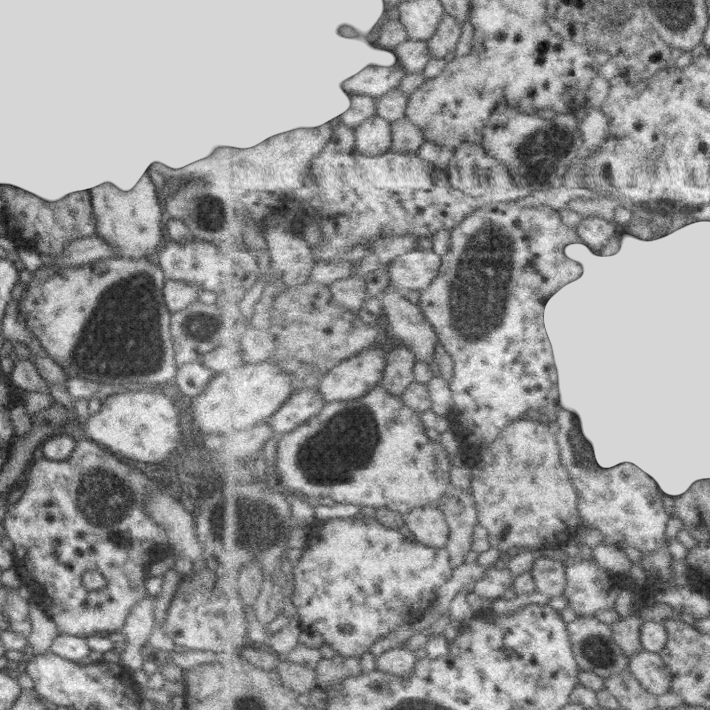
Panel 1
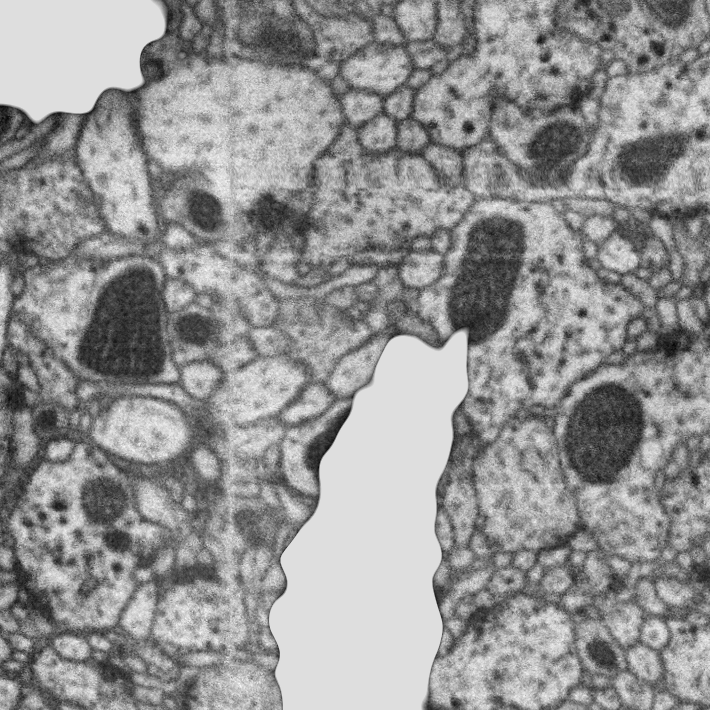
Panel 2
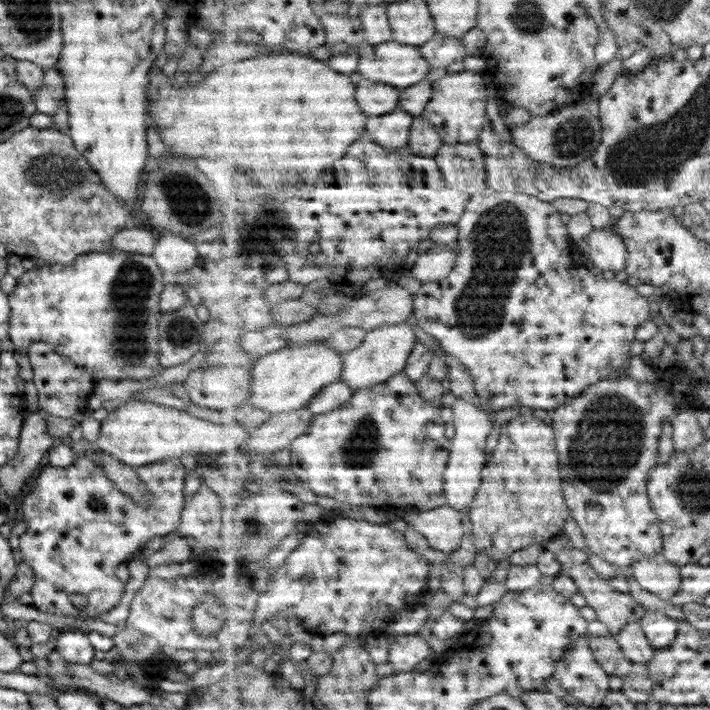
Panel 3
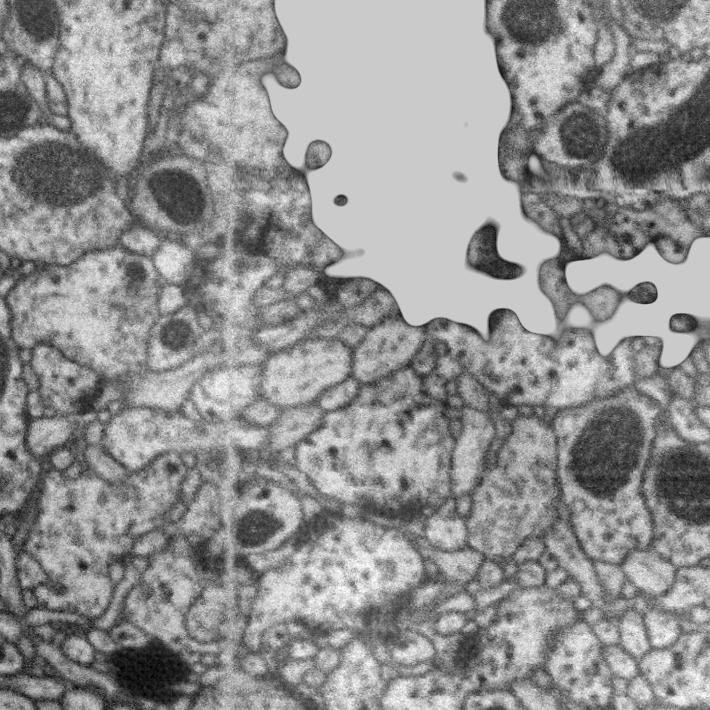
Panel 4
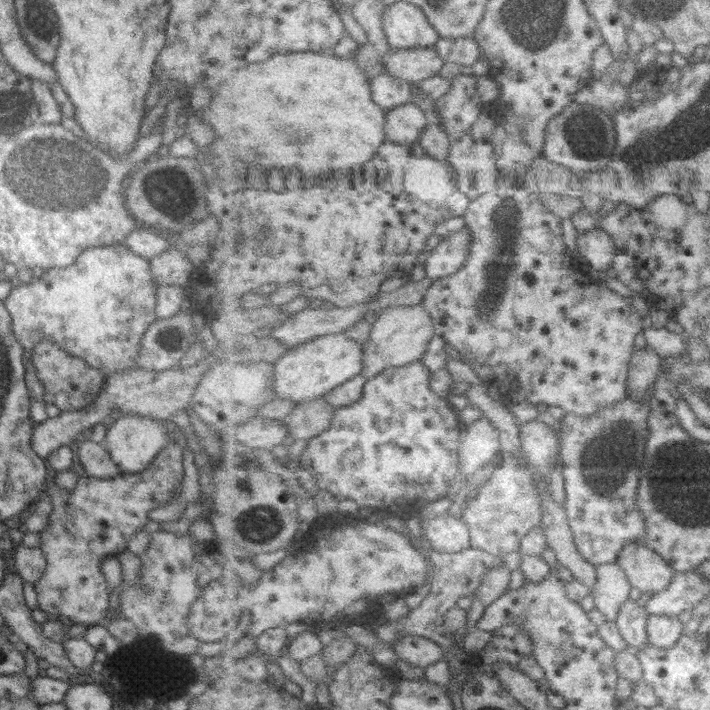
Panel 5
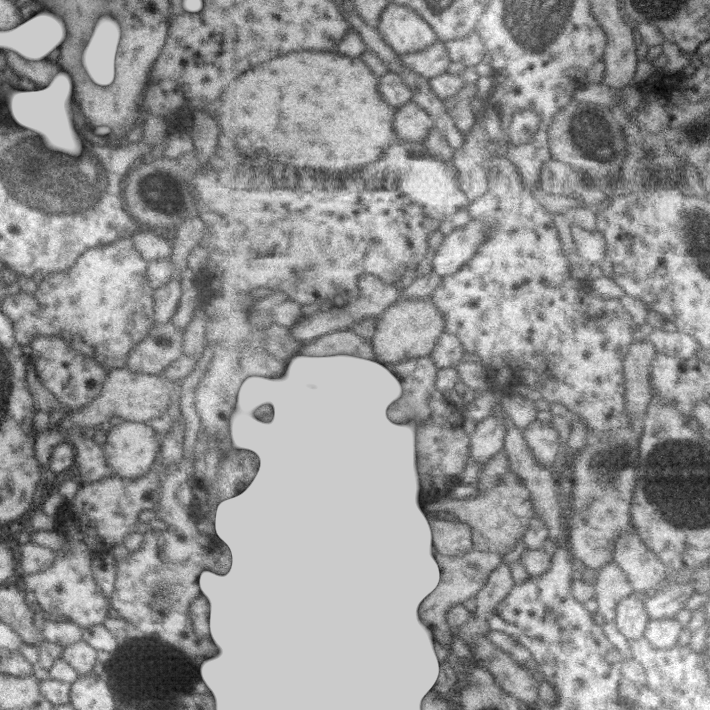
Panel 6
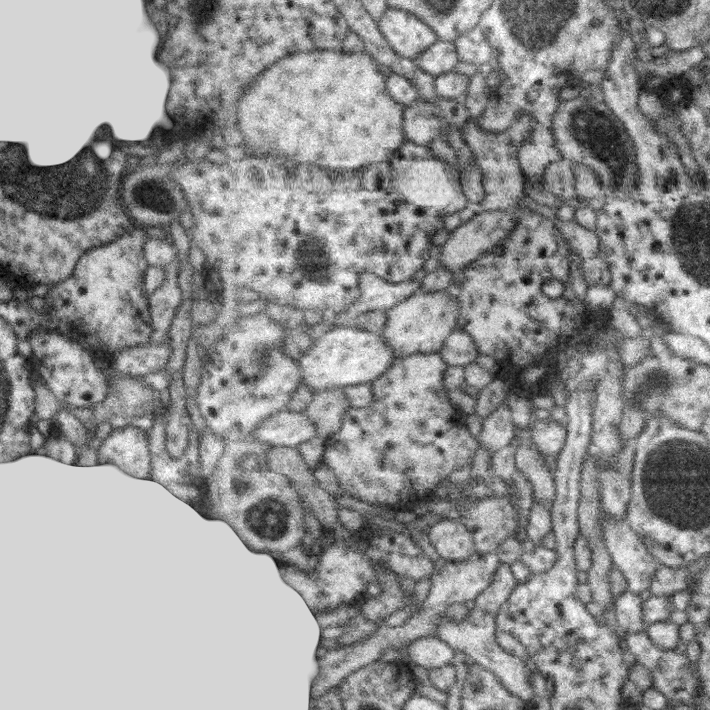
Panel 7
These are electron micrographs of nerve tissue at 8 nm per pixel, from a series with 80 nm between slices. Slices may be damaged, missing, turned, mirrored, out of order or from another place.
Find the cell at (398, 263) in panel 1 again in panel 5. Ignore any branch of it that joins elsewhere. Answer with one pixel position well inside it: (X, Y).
(451, 254)

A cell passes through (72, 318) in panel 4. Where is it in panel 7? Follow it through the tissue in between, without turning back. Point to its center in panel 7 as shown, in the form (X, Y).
(102, 307)

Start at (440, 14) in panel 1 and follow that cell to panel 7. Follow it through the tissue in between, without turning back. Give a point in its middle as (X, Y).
(407, 35)

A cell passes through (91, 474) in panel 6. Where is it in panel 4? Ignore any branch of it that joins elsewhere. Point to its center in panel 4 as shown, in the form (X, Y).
(99, 461)

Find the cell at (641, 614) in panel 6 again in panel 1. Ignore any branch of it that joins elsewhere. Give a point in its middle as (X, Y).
(648, 667)

